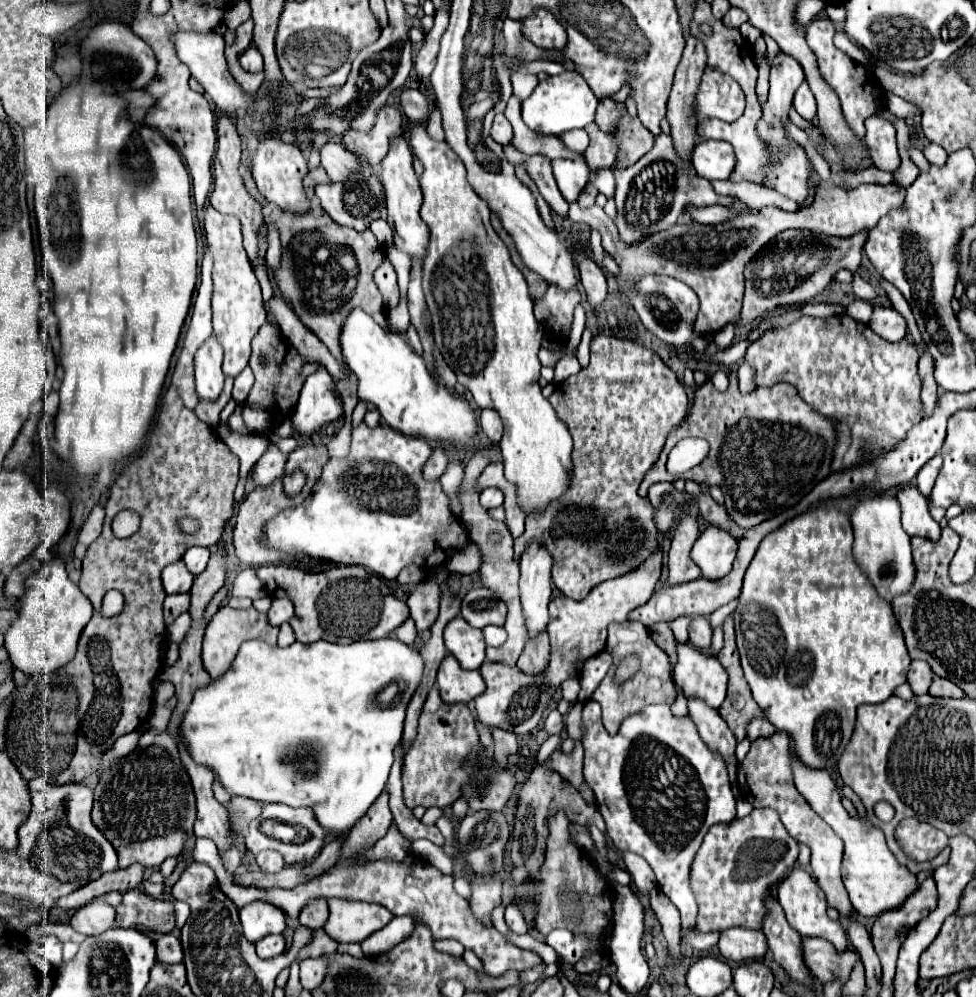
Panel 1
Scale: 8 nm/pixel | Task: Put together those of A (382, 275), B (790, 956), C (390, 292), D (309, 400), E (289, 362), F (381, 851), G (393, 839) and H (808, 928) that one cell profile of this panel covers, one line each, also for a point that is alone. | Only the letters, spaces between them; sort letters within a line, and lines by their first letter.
A C
B
D
E
F G
H

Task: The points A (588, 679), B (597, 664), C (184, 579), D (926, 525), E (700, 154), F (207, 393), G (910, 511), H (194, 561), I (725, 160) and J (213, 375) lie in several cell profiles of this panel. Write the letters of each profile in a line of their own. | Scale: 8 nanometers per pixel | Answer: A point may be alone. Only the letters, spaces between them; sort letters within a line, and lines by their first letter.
A B
C
D G
E I
F J
H

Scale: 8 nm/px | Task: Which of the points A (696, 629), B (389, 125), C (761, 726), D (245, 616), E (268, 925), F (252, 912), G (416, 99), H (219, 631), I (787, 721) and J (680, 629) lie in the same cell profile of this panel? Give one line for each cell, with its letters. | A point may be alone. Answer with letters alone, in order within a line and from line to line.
A
B
C
D H
E F
G
I
J

